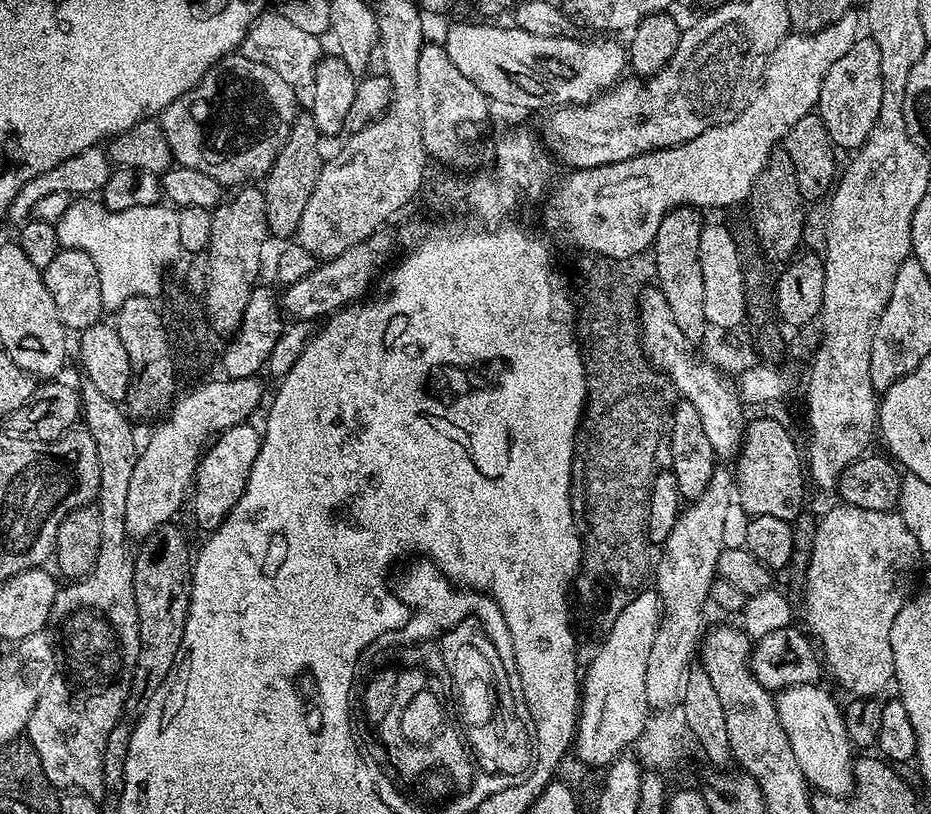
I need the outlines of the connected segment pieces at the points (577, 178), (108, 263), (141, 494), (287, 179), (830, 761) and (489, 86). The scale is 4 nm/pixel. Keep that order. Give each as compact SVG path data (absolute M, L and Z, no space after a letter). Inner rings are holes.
M849 11L842 14L842 18L833 24L828 24L817 32L807 32L795 36L789 34L785 36L784 41L780 43L774 50L774 54L768 59L768 68L764 72L764 78L761 83L758 94L754 98L754 102L750 106L746 106L746 110L738 118L734 118L734 122L726 122L722 126L714 126L710 130L706 130L702 134L698 134L698 138L694 138L685 144L675 144L672 148L657 148L655 152L644 152L641 156L635 156L629 160L622 162L614 162L613 164L603 164L597 168L577 168L567 173L568 177L557 186L553 187L547 193L548 201L544 204L544 220L552 228L557 228L560 232L565 232L570 239L579 247L578 249L585 252L596 252L598 255L606 255L610 258L619 258L628 255L630 252L636 252L636 249L647 247L651 249L654 238L658 234L658 222L662 222L662 218L667 212L673 212L675 208L689 207L697 210L705 210L704 208L728 208L731 204L743 205L748 197L752 195L752 187L758 178L758 174L766 166L768 156L772 153L773 148L777 147L783 141L786 133L790 130L790 126L794 126L794 122L798 122L798 118L802 118L806 113L813 111L819 105L820 95L822 94L822 82L826 78L826 74L830 70L830 66L834 66L834 62L838 62L838 58L842 58L842 54L846 54L846 50L850 50L850 46L854 46L854 42L858 38L856 27L861 27L862 20L855 16L855 11Z
M92 198L77 199L55 226L61 248L77 248L94 258L102 282L102 306L111 310L132 292L155 291L161 268L176 252L178 211L158 203L112 212L103 203L94 201Z
M256 376L230 380L219 378L199 383L187 400L171 407L167 421L161 419L145 448L139 451L126 498L126 528L129 537L144 539L169 523L180 508L186 490L191 487L196 467L209 440L234 425L243 424L256 412L264 388Z
M310 114L297 115L274 166L262 181L268 230L273 237L295 237L298 222L302 222L302 210L306 210L306 202L310 202L310 194L314 194L314 182L318 182L318 174L324 168L326 156L320 153L320 143L318 122L314 122Z
M815 683L779 689L774 696L778 722L782 722L782 730L790 740L790 750L794 750L794 758L798 758L798 766L802 766L802 774L809 785L825 796L845 797L854 787L854 746L848 741L841 705L836 705L835 698L820 687Z
M479 22L480 24L452 24L448 33L442 37L442 43L450 62L454 67L474 82L478 90L489 101L509 104L512 108L566 108L569 104L586 104L599 96L601 92L612 87L626 72L626 48L622 43L615 44L608 40L605 44L583 44L575 40L575 35L562 37L542 37L530 34L515 26L499 28L496 22Z

